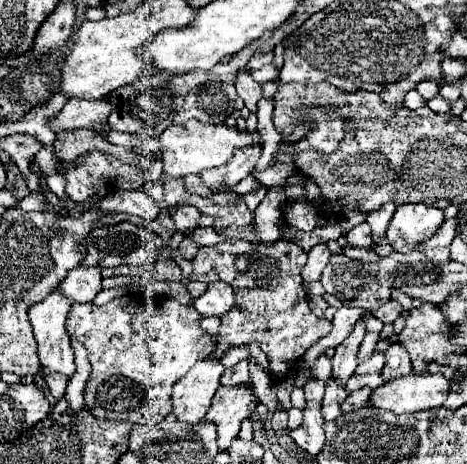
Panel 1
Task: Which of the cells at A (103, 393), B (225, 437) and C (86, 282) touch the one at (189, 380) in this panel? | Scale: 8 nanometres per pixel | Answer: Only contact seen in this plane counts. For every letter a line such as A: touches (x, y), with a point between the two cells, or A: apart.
A: touches (180, 378)
B: touches (210, 402)
C: apart

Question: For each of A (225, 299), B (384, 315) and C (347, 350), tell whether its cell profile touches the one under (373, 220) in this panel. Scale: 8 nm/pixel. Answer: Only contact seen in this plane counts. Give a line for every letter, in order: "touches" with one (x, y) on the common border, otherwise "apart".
A: apart
B: apart
C: apart

